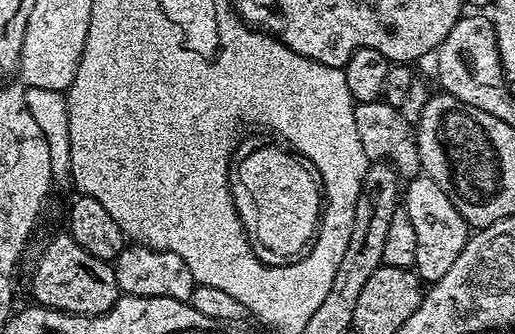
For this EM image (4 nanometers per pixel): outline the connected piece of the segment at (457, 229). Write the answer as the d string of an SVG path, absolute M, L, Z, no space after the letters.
M416 176L406 183L401 202L413 220L417 235L417 260L413 267L415 273L427 284L441 280L441 276L453 268L457 256L461 256L461 248L465 248L469 237L467 221L453 200L449 200L449 196L445 196L445 192L441 192L441 188L437 188L437 184L433 184L433 180L426 176Z

